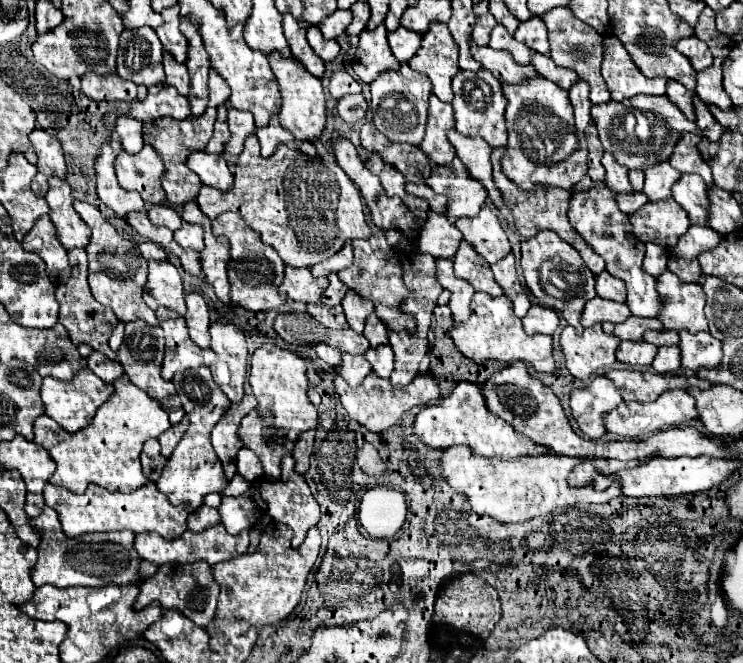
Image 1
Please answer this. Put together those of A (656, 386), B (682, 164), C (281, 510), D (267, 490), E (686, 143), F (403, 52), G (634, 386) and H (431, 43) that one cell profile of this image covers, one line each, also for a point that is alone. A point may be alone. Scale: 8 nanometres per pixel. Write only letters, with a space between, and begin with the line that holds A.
A G
B E
C D
F
H

